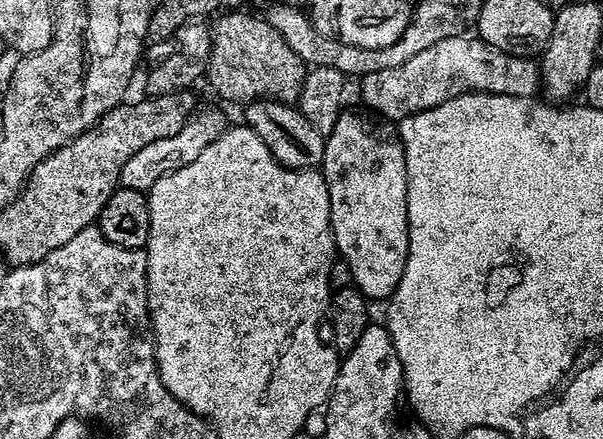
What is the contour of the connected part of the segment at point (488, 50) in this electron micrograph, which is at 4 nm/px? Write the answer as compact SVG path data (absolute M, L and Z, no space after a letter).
M472 34L442 38L442 42L434 42L434 46L430 46L430 50L422 50L421 53L414 54L414 58L402 62L402 66L378 70L378 74L366 74L359 84L360 96L364 99L365 104L363 107L392 122L402 121L408 116L413 116L415 112L430 110L450 98L458 98L467 92L535 97L542 88L540 66L535 59L503 52Z

